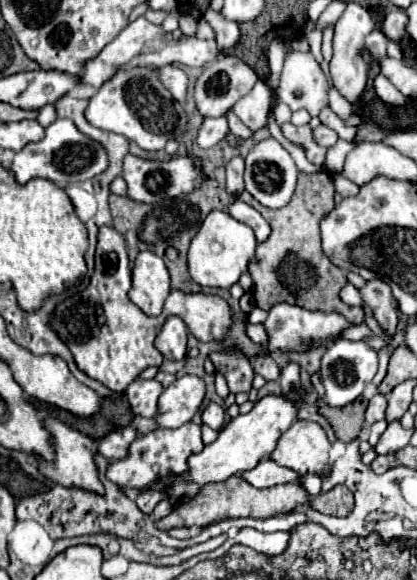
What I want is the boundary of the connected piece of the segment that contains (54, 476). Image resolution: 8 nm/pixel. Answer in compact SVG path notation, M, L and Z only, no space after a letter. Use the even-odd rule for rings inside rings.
M53 419L53 421L47 421L47 429L53 437L53 445L55 445L55 461L53 463L45 463L41 459L39 461L39 471L49 477L51 481L63 485L63 487L77 487L77 489L85 489L85 491L91 491L91 493L97 493L101 495L105 489L103 489L103 483L99 481L99 473L97 473L97 463L95 463L95 449L93 449L93 441L87 437L87 435L81 435L79 431L67 427L65 423Z

